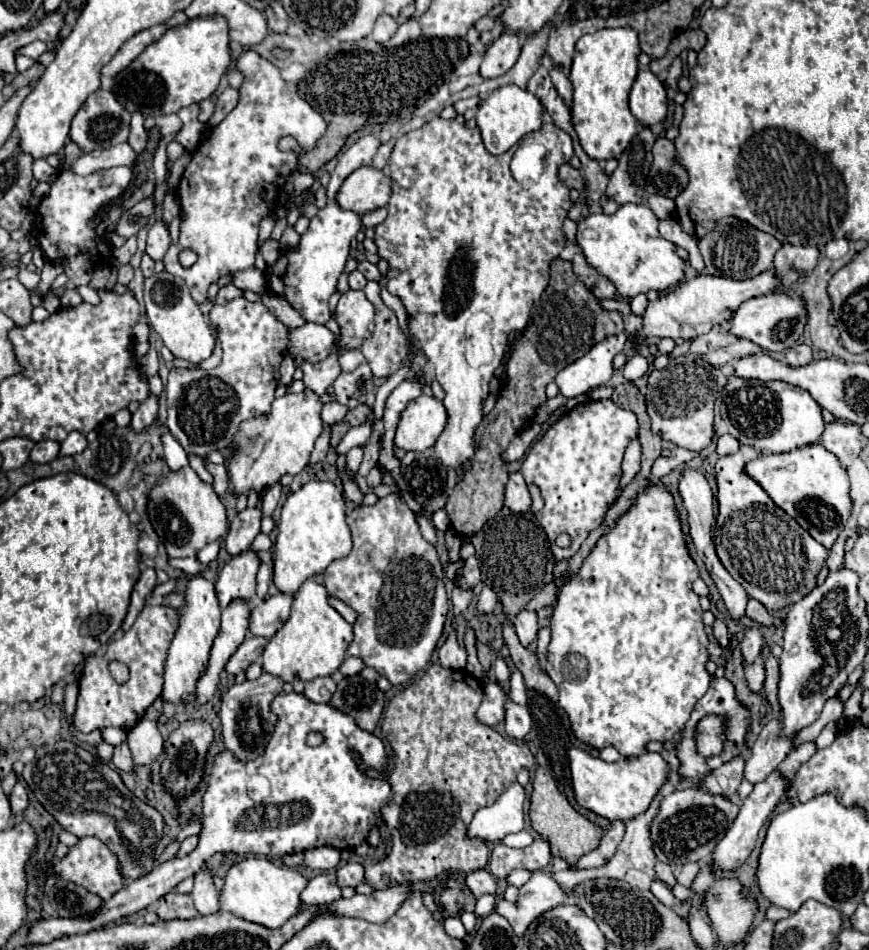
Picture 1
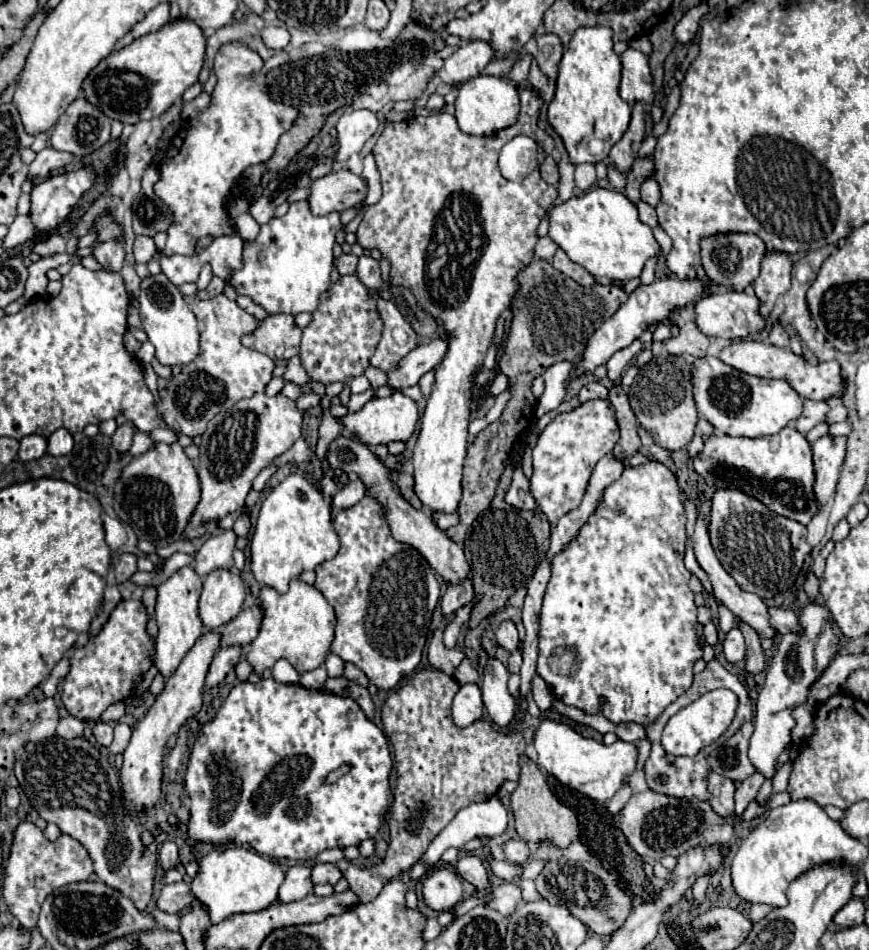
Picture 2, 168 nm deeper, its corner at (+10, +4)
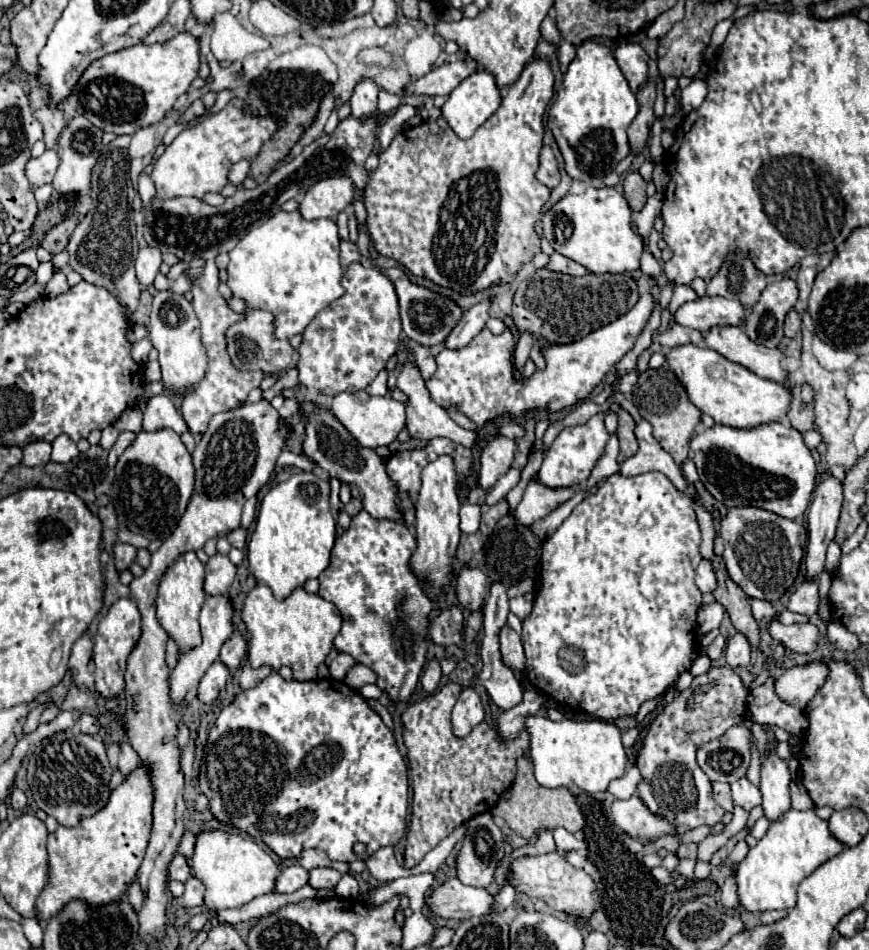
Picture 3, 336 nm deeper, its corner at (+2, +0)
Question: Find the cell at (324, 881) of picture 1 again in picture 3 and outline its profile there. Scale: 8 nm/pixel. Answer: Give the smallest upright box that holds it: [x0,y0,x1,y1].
[276,865,310,893]

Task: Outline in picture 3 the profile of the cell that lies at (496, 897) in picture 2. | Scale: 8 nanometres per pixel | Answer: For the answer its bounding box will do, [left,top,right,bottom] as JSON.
[426,879,494,921]

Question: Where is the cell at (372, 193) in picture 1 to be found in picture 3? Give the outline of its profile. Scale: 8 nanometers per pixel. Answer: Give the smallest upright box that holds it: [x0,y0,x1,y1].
[300,177,356,219]

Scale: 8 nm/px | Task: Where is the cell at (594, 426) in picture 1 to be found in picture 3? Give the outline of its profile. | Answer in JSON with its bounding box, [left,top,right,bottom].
[538,413,610,489]

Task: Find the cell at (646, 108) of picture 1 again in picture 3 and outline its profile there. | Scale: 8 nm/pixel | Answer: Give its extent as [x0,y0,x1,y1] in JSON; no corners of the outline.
[614,43,648,93]

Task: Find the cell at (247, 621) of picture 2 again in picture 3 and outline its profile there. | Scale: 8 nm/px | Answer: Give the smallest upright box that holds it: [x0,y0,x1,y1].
[220,633,248,669]

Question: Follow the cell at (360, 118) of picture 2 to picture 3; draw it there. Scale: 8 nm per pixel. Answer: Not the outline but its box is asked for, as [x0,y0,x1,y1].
[350,81,378,119]

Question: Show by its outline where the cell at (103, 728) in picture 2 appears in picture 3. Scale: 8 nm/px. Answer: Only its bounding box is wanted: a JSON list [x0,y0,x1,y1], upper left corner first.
[78,715,102,737]

